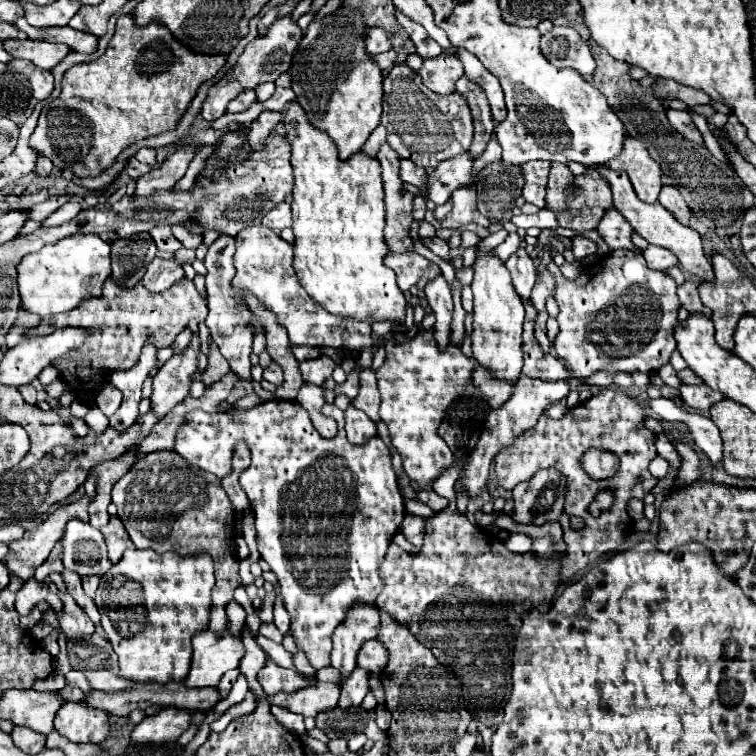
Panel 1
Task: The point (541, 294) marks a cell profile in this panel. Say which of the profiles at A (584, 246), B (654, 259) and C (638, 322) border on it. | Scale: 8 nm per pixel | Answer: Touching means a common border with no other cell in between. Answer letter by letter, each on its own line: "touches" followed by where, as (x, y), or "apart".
A: apart
B: apart
C: touches (554, 280)

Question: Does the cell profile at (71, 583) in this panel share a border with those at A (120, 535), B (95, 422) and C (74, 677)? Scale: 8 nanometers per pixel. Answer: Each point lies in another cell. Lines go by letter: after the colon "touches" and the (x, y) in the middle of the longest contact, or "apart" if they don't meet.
A: apart
B: apart
C: apart

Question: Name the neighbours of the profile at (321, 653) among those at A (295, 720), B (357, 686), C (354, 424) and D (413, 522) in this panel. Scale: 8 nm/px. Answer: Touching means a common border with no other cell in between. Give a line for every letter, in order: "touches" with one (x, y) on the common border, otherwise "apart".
A: apart
B: apart
C: touches (349, 440)
D: touches (402, 521)

